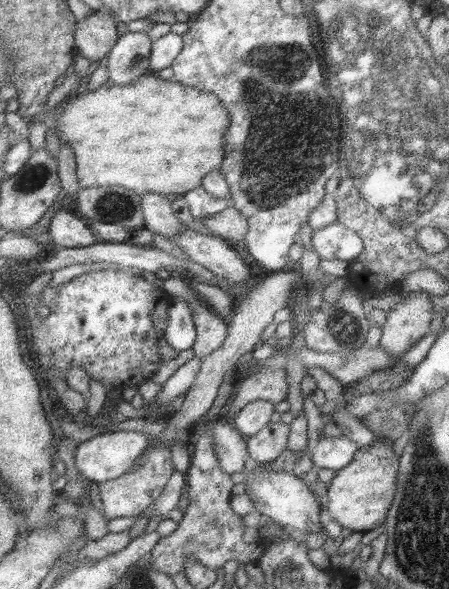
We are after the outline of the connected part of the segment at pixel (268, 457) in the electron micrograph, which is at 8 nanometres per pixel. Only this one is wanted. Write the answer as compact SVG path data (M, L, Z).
M267 422L261 430L249 436L246 451L252 464L265 464L275 461L286 449L290 425Z

